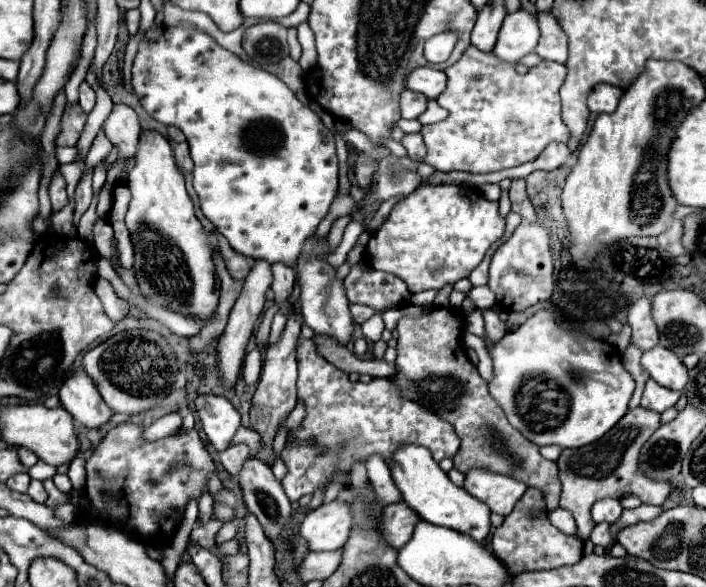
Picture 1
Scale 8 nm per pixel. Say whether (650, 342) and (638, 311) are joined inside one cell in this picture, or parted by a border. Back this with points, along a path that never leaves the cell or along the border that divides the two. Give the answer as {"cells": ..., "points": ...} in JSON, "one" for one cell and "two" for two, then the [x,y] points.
{"cells":"one","points":[[651,342],[654,339],[641,324]]}

